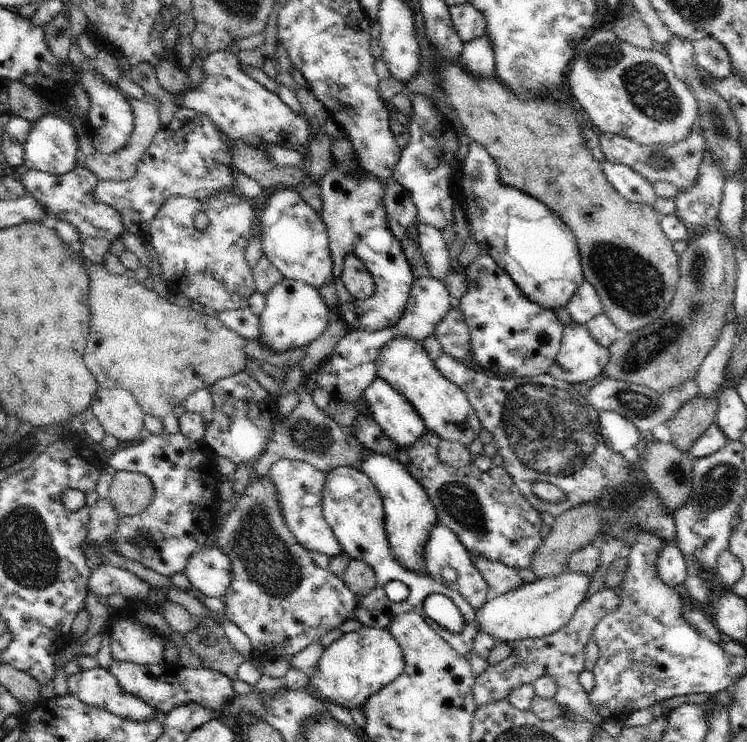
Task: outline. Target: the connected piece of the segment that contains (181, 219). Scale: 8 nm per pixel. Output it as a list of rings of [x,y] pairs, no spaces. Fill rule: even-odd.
[[[222,190],[204,202],[188,198],[188,196],[168,198],[150,224],[147,242],[158,256],[162,276],[170,291],[184,294],[192,301],[193,305],[199,304],[203,308],[213,309],[217,315],[226,312],[226,310],[248,307],[250,295],[257,291],[252,268],[248,266],[244,253],[251,238],[250,230],[256,214],[257,210],[252,209],[246,197],[230,190]],[[199,211],[206,212],[210,218],[208,226],[204,230],[194,228],[194,216]]]

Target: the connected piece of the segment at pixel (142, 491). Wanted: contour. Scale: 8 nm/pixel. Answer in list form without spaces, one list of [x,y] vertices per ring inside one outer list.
[[[116,471],[112,478],[112,485],[108,494],[108,500],[114,504],[120,519],[126,516],[135,516],[144,512],[154,501],[154,486],[148,476],[137,471]]]

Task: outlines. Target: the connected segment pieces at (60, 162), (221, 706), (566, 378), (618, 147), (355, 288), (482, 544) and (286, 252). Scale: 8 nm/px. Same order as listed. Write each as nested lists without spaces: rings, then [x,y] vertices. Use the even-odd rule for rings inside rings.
[[[46,112],[40,120],[32,123],[32,130],[24,144],[24,161],[21,165],[27,170],[35,169],[54,176],[63,176],[78,166],[78,138],[75,126],[62,116],[56,116],[54,112]]]
[[[113,662],[107,669],[119,683],[119,686],[128,694],[140,698],[142,702],[160,710],[165,715],[182,704],[200,704],[208,710],[226,710],[228,702],[234,698],[234,688],[230,677],[213,669],[199,668],[192,670],[184,668],[179,663],[166,662],[160,665],[138,665],[132,662]]]
[[[572,322],[564,326],[560,350],[547,376],[570,387],[588,382],[606,369],[610,356],[609,349],[592,338],[586,325]]]
[[[698,124],[692,126],[686,140],[680,140],[674,146],[670,146],[670,144],[640,145],[631,139],[611,133],[602,133],[599,138],[600,150],[602,150],[607,162],[630,166],[632,170],[644,176],[650,184],[654,184],[657,181],[670,182],[670,184],[674,184],[674,186],[679,188],[680,191],[685,191],[686,188],[689,188],[698,180],[703,149],[705,148],[705,141],[702,138],[702,134],[700,134],[700,126]]]
[[[354,252],[344,258],[342,279],[346,282],[347,290],[354,296],[367,297],[376,292],[372,274]]]
[[[364,397],[360,398],[360,402],[356,404],[358,416],[356,416],[352,425],[345,429],[346,432],[353,435],[360,442],[360,445],[363,445],[367,450],[384,454],[384,456],[400,462],[402,466],[406,466],[406,470],[424,486],[426,495],[430,498],[432,506],[436,510],[437,521],[442,522],[442,524],[454,531],[468,552],[472,555],[482,555],[488,560],[498,561],[505,566],[518,570],[528,569],[532,566],[534,554],[538,554],[538,548],[544,544],[544,539],[540,535],[543,521],[541,515],[522,496],[522,492],[513,482],[512,476],[506,472],[503,466],[494,466],[492,470],[482,472],[474,462],[467,466],[462,466],[462,468],[453,468],[448,464],[444,464],[444,462],[440,461],[438,453],[441,439],[430,430],[426,430],[414,444],[398,446],[396,442],[392,442],[384,434],[384,430],[378,426],[371,416],[362,414],[362,412],[366,412],[366,403],[367,401]]]
[[[274,188],[274,192],[266,195],[266,204],[258,213],[263,256],[284,279],[304,282],[318,290],[335,279],[326,226],[321,216],[299,196],[299,189]]]

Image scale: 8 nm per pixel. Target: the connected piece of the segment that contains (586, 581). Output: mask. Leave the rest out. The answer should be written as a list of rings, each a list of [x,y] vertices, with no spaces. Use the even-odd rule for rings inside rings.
[[[563,571],[561,574],[541,577],[524,583],[520,588],[504,595],[492,595],[480,610],[475,610],[477,632],[486,632],[500,642],[520,642],[532,638],[540,639],[564,628],[584,601],[584,594],[592,582],[592,574]]]

